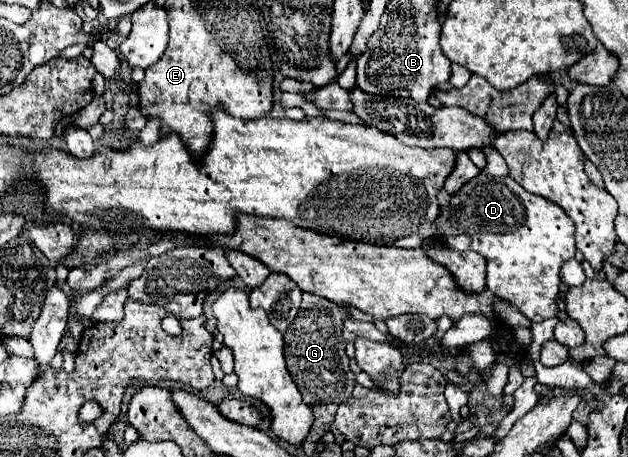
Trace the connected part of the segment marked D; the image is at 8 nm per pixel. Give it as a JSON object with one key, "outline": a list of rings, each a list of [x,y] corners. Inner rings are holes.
{"outline":[[[481,171],[477,177],[467,181],[457,193],[451,195],[449,211],[447,207],[441,209],[439,217],[435,219],[435,227],[435,233],[423,241],[421,249],[427,249],[429,243],[441,241],[451,251],[477,251],[487,261],[487,289],[493,295],[511,301],[529,321],[535,323],[545,321],[557,313],[555,299],[561,285],[559,269],[567,259],[575,255],[575,225],[561,207],[525,191],[511,177],[501,179]]]}

